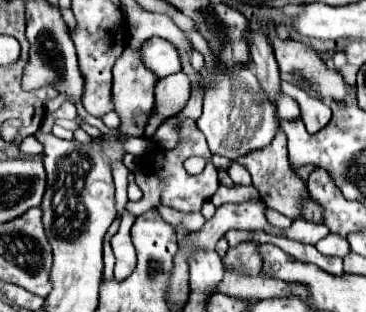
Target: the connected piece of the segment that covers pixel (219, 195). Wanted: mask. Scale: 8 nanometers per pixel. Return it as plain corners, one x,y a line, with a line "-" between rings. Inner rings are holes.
219,185
217,193
211,197
211,203
215,207
223,205
223,203
239,203
239,201
245,201
245,199
251,199
251,197
257,197
259,191
249,185
249,187
243,187
243,185
233,185
233,187
225,187
225,185

